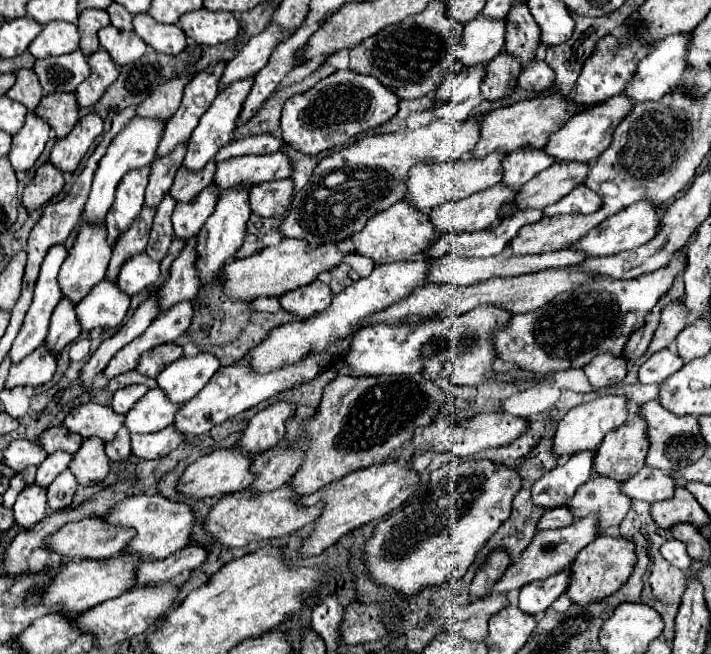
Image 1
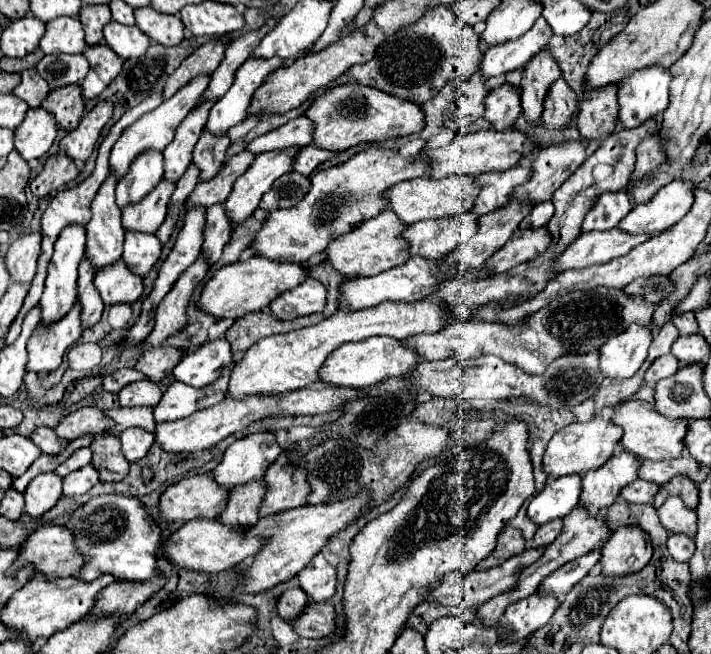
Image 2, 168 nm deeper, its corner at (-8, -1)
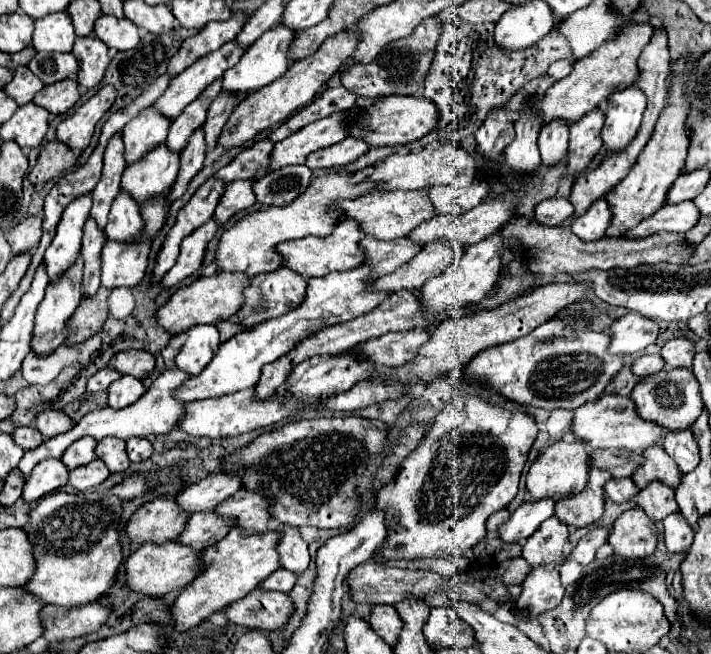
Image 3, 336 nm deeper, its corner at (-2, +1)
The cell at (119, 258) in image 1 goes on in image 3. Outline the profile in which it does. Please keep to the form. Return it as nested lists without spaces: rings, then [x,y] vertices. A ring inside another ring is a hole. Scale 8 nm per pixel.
[[[166,141],[158,149],[150,149],[142,161],[128,165],[122,175],[122,189],[128,191],[138,203],[150,197],[162,197],[170,191],[178,175],[178,153],[166,149]]]

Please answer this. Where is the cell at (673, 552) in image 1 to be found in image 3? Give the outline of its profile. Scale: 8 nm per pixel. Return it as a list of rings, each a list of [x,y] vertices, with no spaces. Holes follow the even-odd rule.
[[[672,513],[670,517],[666,517],[662,521],[662,535],[664,535],[664,543],[670,551],[678,553],[678,551],[688,551],[692,545],[692,537],[694,531],[690,529],[690,525],[686,525],[686,519],[680,513]]]

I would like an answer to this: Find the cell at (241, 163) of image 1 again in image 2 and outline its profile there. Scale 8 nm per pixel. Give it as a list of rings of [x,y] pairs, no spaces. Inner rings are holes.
[[[346,83],[346,85],[336,85],[326,89],[310,103],[310,107],[306,109],[306,117],[312,119],[314,125],[314,133],[312,133],[314,145],[300,147],[298,153],[294,155],[294,165],[292,165],[296,173],[306,177],[320,163],[328,161],[338,151],[346,151],[360,143],[374,143],[374,141],[384,141],[388,137],[418,133],[424,127],[424,115],[416,103],[408,103],[404,99],[382,93],[380,89],[360,85],[360,83]]]

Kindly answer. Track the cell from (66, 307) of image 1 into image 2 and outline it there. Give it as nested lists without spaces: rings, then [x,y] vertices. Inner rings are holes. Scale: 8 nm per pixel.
[[[82,261],[80,263],[80,277],[78,277],[78,303],[80,303],[80,323],[82,329],[90,329],[94,327],[104,311],[102,299],[92,283],[94,279],[94,271],[90,267],[90,263]]]

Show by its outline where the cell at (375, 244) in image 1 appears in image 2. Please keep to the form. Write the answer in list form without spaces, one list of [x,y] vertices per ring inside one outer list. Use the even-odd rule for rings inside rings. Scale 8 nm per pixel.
[[[386,209],[378,217],[360,223],[356,229],[342,235],[340,239],[334,239],[326,247],[328,261],[334,265],[334,269],[348,277],[370,277],[378,275],[380,271],[398,267],[400,263],[406,263],[410,259],[408,243],[404,243],[402,239],[404,229],[406,227],[400,223],[400,219],[396,219],[396,215],[392,215],[392,211]]]

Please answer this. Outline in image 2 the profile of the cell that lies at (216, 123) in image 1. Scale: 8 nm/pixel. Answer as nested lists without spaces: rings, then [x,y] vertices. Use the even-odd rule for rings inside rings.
[[[250,57],[246,63],[242,63],[240,69],[236,71],[234,85],[230,87],[230,91],[210,109],[206,131],[216,137],[224,137],[232,127],[240,125],[248,117],[248,107],[252,103],[254,91],[272,71],[276,71],[282,65],[284,61],[276,57],[272,59]]]

